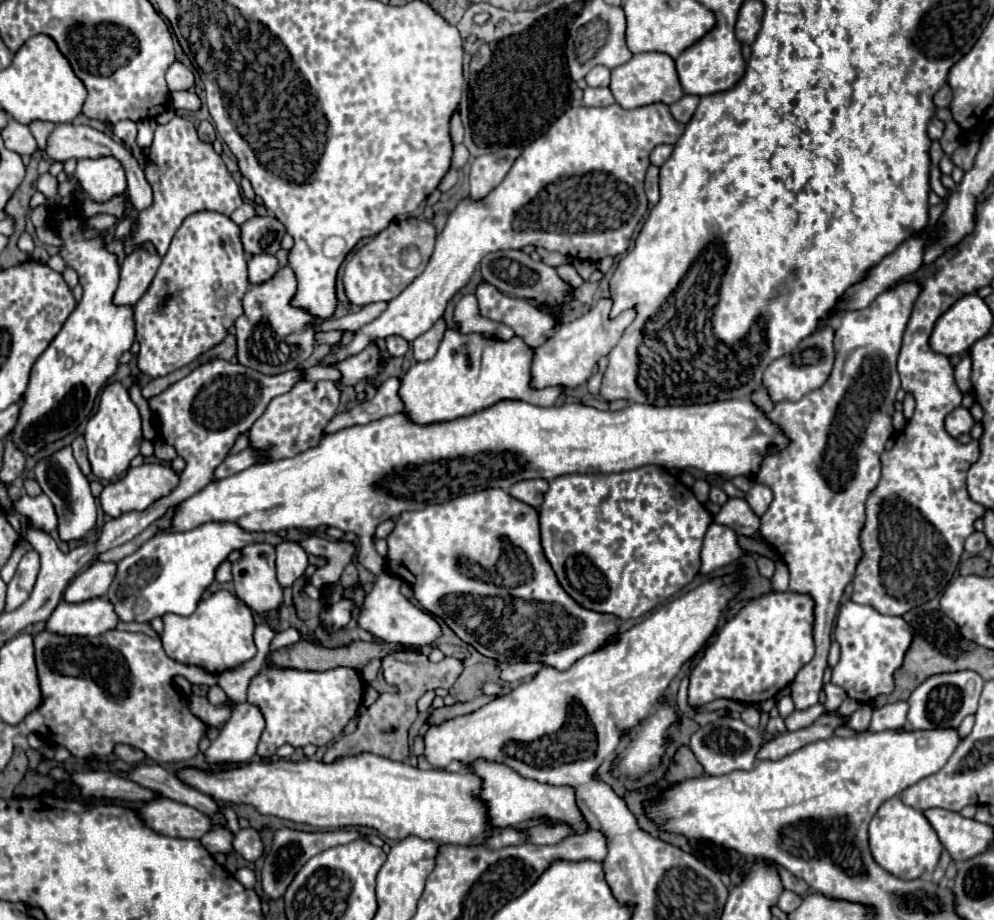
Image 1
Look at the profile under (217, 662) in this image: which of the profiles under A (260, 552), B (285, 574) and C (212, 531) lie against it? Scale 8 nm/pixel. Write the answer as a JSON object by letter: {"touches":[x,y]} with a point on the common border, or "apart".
{"A":{"touches":[242,601]},"B":"apart","C":{"touches":[185,615]}}

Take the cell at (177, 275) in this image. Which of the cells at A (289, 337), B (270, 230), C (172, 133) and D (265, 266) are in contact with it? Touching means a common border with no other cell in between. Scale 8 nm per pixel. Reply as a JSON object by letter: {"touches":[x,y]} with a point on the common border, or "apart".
{"A":{"touches":[241,303]},"B":{"touches":[242,241]},"C":{"touches":[188,216]},"D":{"touches":[247,269]}}

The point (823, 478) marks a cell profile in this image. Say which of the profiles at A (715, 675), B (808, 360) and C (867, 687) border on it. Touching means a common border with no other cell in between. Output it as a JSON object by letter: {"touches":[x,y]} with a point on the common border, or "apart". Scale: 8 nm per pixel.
{"A":{"touches":[812,630]},"B":{"touches":[826,379]},"C":{"touches":[835,620]}}

